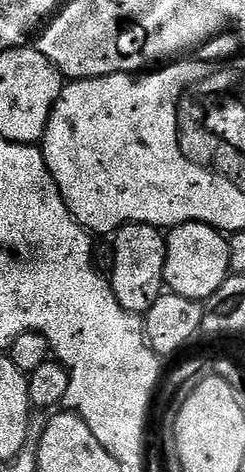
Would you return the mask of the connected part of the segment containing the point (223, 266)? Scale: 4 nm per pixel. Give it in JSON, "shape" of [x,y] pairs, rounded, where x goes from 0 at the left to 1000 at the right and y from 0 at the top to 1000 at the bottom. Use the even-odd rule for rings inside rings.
{"shape":[[[755,470],[686,489],[673,523],[673,606],[686,621],[763,627],[763,636],[833,642],[935,591],[935,504],[906,489],[824,470]]]}

